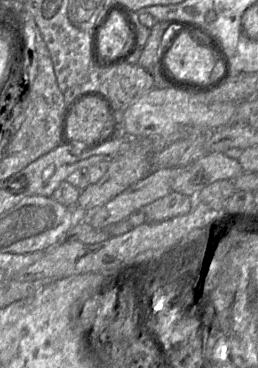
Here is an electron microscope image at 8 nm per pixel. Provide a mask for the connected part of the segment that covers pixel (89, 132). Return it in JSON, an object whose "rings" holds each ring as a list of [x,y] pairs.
{"rings":[[[85,97],[68,111],[62,133],[76,140],[91,141],[107,128],[108,121],[103,102],[95,97]]]}

